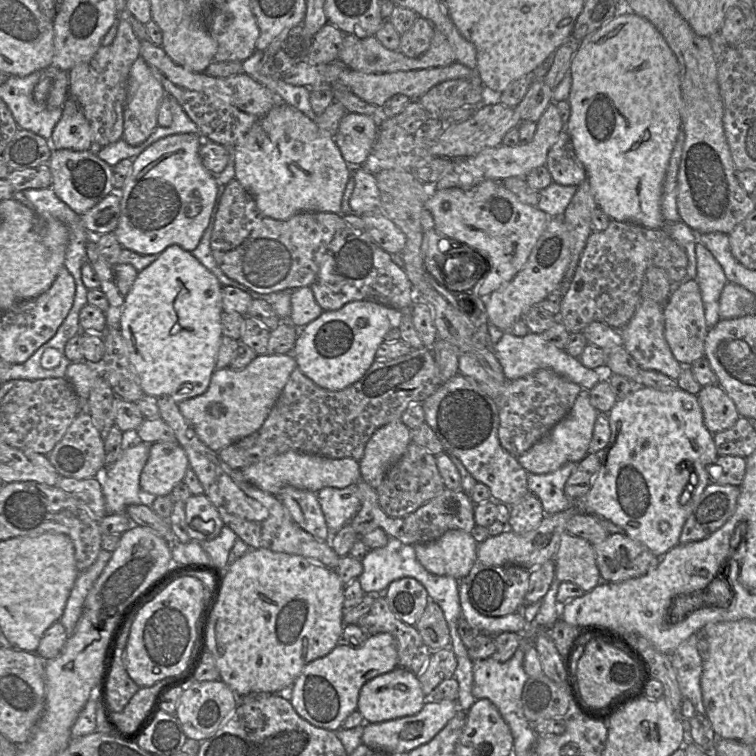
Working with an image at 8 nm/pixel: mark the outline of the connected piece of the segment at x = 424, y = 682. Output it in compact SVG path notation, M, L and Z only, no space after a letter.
M451 646L431 653L420 674L419 683L425 696L428 696L442 681L451 679L457 667L457 660Z

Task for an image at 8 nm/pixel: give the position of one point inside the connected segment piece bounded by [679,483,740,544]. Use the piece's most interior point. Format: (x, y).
(716, 505)

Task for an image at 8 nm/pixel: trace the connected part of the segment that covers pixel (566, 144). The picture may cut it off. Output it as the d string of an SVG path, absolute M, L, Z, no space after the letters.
M564 130L550 149L546 166L553 182L559 185L579 187L587 179L585 167L576 155L572 139Z

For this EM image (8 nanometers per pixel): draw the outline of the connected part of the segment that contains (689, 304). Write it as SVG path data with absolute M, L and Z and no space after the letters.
M696 280L682 281L670 294L664 304L665 338L676 360L689 367L704 357L705 339L709 330L705 320L704 307Z

